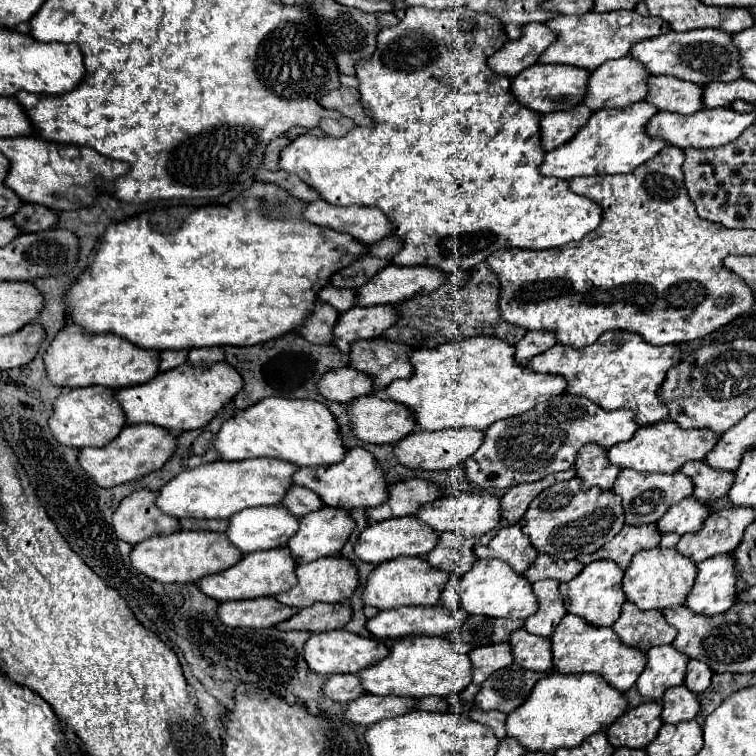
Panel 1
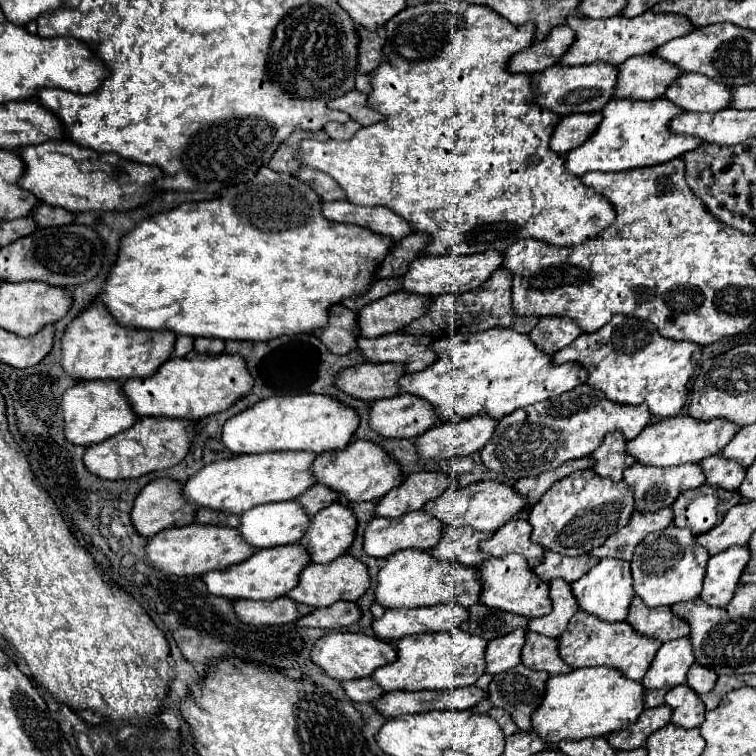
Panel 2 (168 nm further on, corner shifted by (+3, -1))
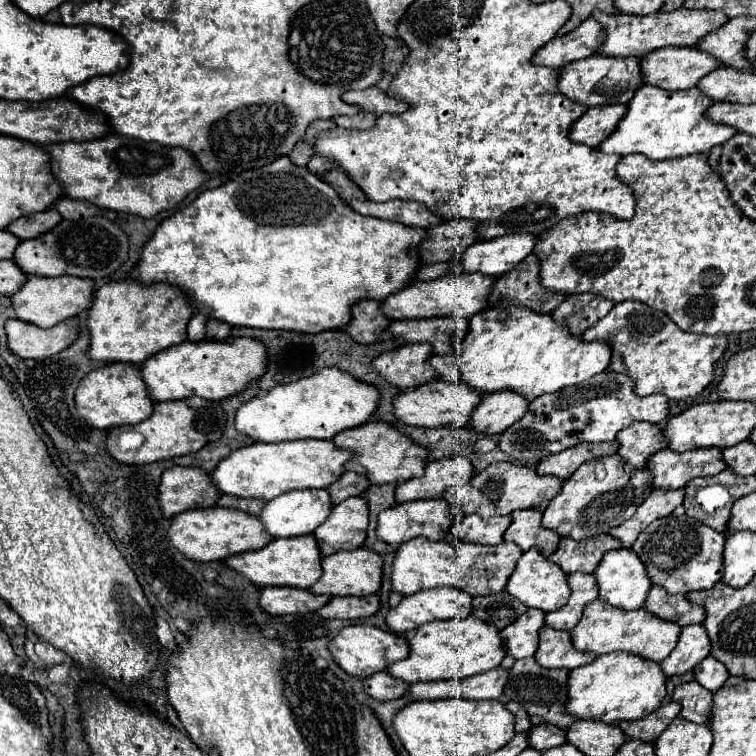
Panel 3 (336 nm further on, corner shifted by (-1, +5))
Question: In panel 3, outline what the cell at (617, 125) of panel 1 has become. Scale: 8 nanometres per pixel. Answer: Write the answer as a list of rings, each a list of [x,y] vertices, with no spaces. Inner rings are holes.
[[[644,84],[636,90],[632,100],[628,102],[628,112],[618,122],[616,130],[602,140],[596,150],[602,154],[644,154],[650,160],[666,160],[688,154],[706,154],[712,146],[726,142],[736,134],[734,128],[724,124],[714,124],[704,118],[706,108],[710,106],[710,98],[706,98],[698,88],[668,92],[656,86]]]

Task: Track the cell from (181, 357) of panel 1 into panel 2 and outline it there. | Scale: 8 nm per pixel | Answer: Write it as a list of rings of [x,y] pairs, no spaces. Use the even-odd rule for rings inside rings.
[[[178,336],[176,338],[176,348],[174,348],[174,356],[186,356],[194,350],[194,338],[190,336]]]

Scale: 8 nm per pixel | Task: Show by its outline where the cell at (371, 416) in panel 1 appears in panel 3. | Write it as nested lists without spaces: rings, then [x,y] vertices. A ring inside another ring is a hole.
[[[432,380],[428,384],[400,392],[392,400],[392,406],[394,406],[396,420],[404,422],[408,426],[438,428],[438,426],[452,424],[456,428],[464,428],[468,424],[472,410],[478,406],[478,402],[480,402],[478,394],[470,394],[470,390],[466,390],[466,386],[446,386],[446,382]]]

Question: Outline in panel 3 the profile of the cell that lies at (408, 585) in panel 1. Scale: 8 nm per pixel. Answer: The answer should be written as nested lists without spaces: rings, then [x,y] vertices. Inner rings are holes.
[[[414,538],[404,542],[394,556],[392,562],[392,590],[410,596],[420,590],[438,588],[438,586],[454,586],[462,588],[472,596],[488,596],[504,590],[508,576],[514,570],[514,562],[520,558],[522,550],[512,542],[500,542],[498,546],[478,546],[478,544],[460,544],[460,554],[448,542],[432,542],[428,538]],[[446,580],[452,580],[446,584]]]

